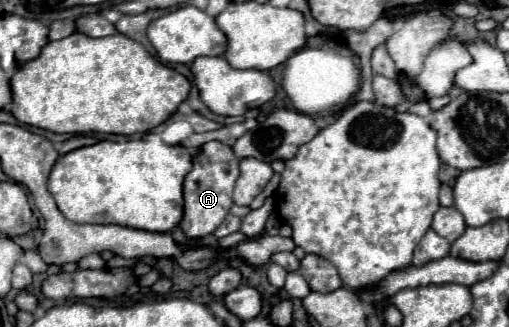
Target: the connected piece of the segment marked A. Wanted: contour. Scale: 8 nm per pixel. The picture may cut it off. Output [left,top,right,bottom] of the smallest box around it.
[180,141,240,239]

